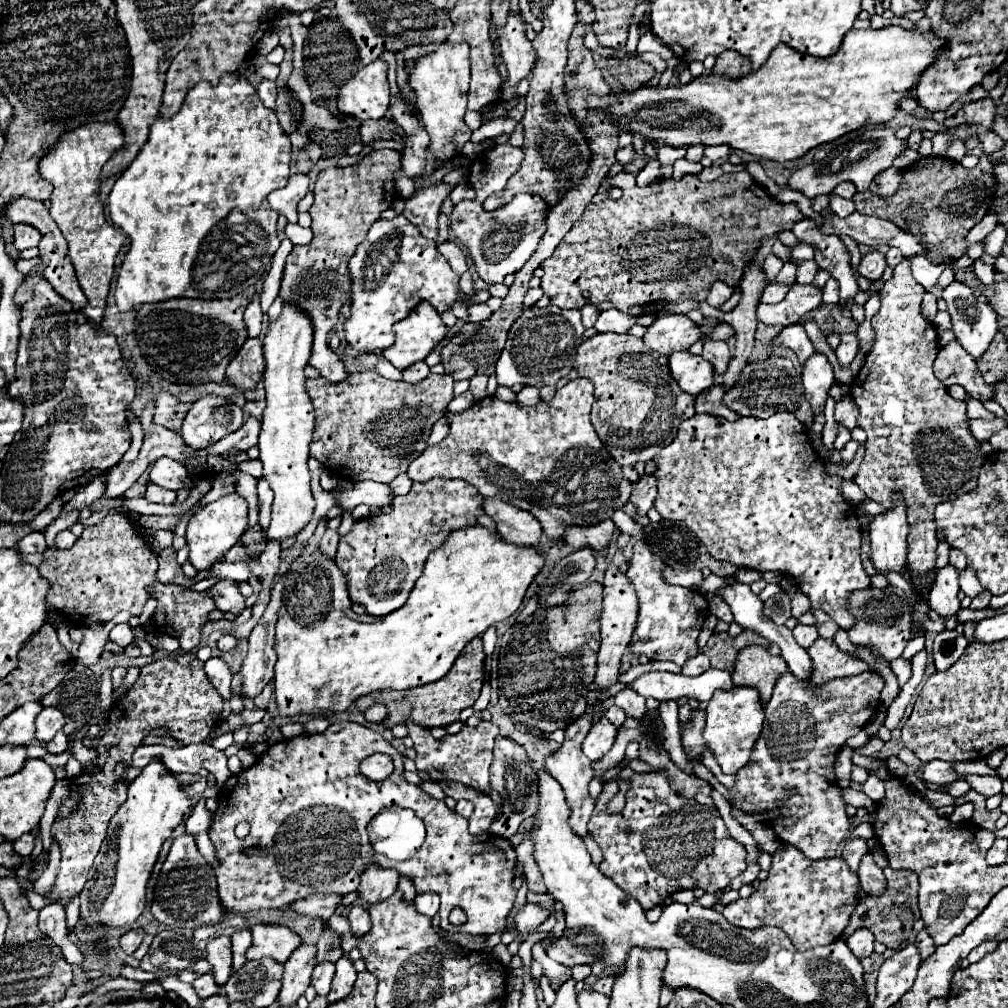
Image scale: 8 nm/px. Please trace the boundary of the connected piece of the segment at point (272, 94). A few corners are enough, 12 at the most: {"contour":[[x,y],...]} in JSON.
{"contour":[[269,79],[257,87],[263,105],[275,111],[277,87]]}

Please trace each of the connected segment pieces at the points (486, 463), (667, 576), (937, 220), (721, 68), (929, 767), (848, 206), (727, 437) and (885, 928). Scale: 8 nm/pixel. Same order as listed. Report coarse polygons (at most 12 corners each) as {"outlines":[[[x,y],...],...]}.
{"outlines":[[[593,383],[533,407],[485,397],[413,481],[463,479],[553,541],[633,483],[591,425]],[[663,569],[669,585],[697,589],[703,575],[697,569],[675,571]],[[925,157],[893,199],[853,195],[857,211],[963,257],[989,213],[993,163]],[[735,51],[717,57],[711,73],[741,79],[751,63]],[[931,761],[921,769],[923,779],[947,785],[965,779],[947,761]],[[831,195],[831,207],[839,217],[855,211],[853,201]],[[793,413],[695,415],[655,509],[845,631],[857,509]],[[883,871],[887,891],[855,907],[843,931],[869,927],[897,951],[909,939],[917,907],[917,875]]]}

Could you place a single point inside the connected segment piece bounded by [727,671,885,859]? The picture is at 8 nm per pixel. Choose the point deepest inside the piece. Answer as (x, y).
(805, 727)

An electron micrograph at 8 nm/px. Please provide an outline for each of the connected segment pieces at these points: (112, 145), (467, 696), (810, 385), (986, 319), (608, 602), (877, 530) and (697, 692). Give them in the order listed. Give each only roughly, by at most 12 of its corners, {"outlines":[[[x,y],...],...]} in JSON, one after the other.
{"outlines":[[[117,121],[61,135],[39,163],[69,243],[83,313],[97,325],[125,235],[109,225],[99,175]],[[481,637],[429,687],[361,697],[387,703],[387,725],[427,729],[459,721],[485,681]],[[821,353],[803,367],[805,397],[815,415],[823,413],[833,367]],[[959,281],[943,289],[957,341],[975,361],[999,329],[997,313]],[[613,563],[605,569],[595,683],[619,677],[637,623],[637,593]],[[901,495],[873,517],[877,573],[905,573],[907,519]],[[709,669],[697,677],[655,671],[627,687],[659,701],[709,701],[729,689],[731,673]]]}

